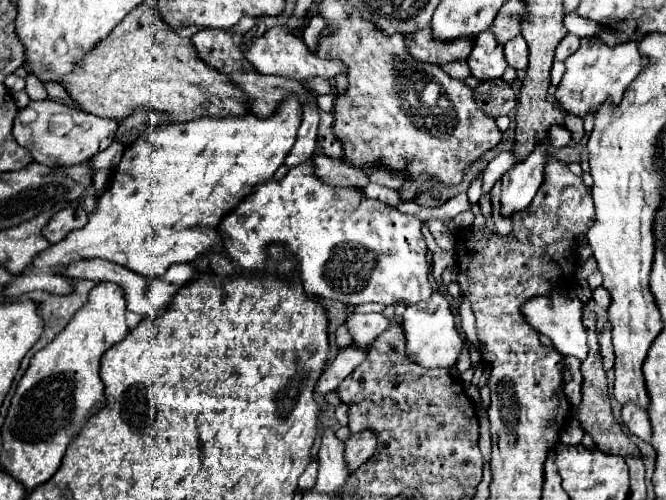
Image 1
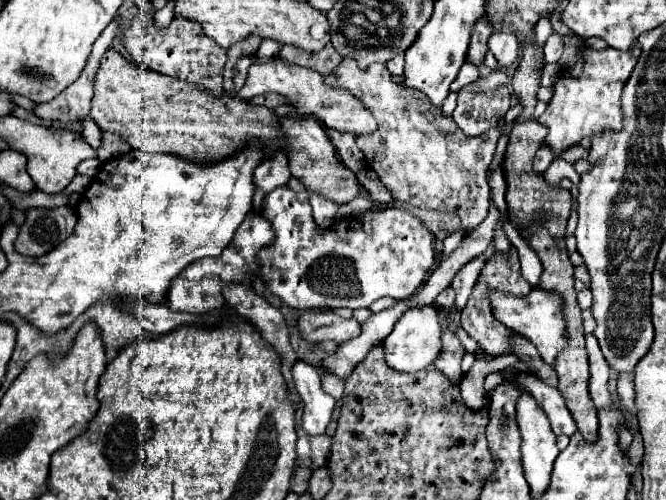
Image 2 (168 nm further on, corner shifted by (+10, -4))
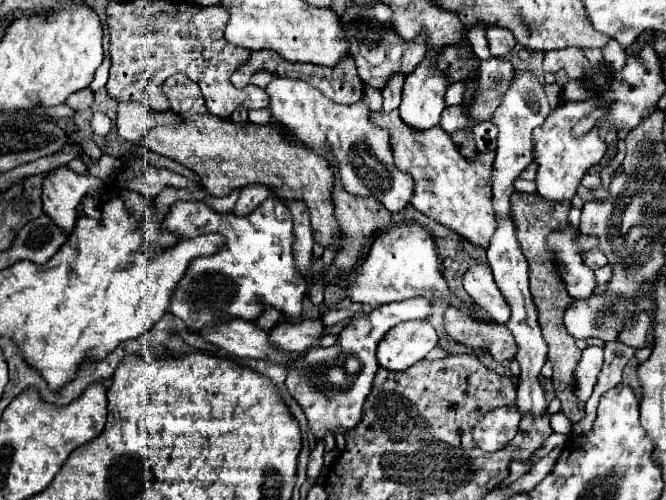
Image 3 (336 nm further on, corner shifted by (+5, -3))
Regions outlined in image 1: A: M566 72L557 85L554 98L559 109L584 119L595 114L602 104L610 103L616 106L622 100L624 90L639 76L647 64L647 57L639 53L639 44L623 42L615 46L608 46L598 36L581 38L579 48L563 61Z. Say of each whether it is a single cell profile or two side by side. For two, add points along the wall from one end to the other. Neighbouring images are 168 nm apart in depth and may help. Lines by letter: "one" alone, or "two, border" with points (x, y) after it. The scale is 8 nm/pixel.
A: one

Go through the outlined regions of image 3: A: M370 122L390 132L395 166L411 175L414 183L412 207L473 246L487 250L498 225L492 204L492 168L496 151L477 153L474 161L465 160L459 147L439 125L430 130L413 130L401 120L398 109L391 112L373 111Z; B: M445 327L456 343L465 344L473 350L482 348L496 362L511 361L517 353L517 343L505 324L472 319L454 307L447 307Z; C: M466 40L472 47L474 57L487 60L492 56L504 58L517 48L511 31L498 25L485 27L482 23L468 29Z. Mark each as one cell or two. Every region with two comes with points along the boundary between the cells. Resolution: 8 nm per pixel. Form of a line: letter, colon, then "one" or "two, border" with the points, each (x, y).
A: one
B: one
C: two, border (486, 27), (485, 39), (489, 52), (492, 55)

